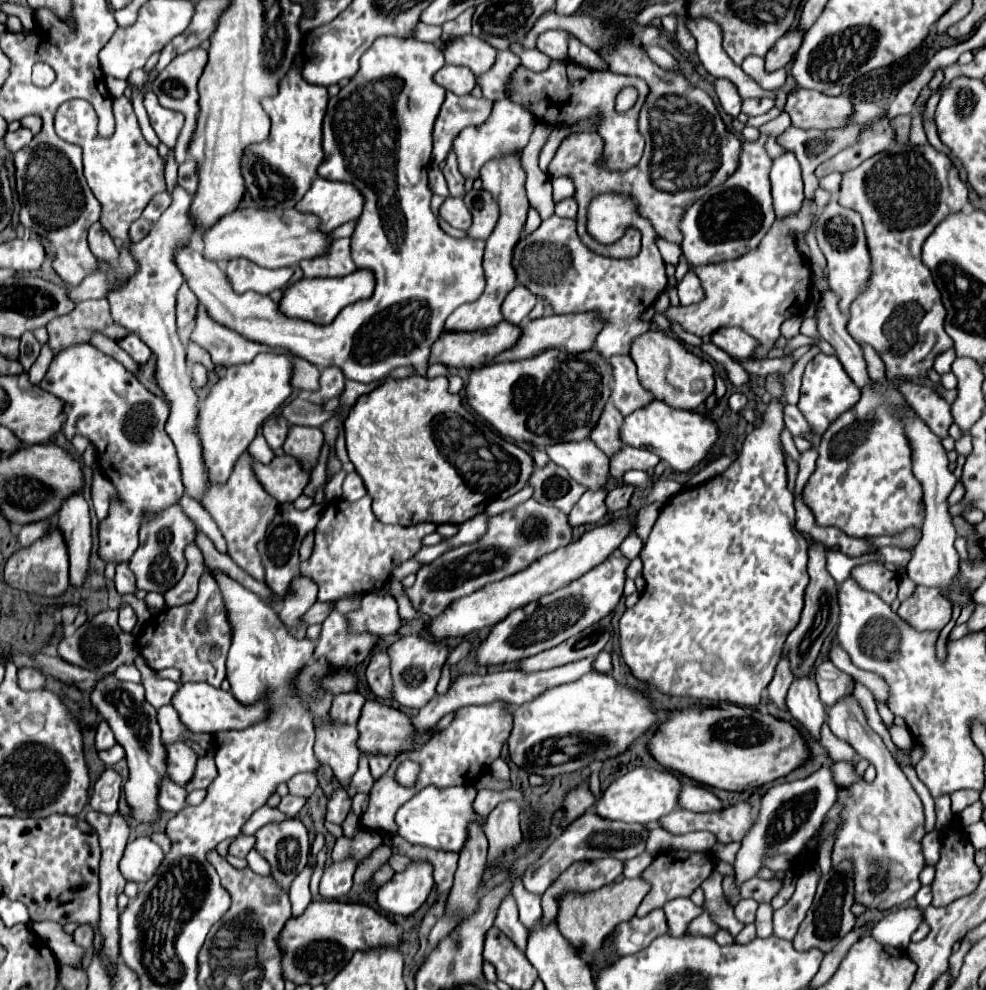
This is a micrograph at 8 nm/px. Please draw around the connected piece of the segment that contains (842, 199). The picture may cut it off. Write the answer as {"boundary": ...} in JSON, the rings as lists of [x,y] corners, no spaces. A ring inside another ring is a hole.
{"boundary":[[[891,144],[885,152],[879,152],[859,164],[853,170],[843,174],[839,192],[839,204],[853,208],[861,214],[867,246],[871,254],[871,276],[865,284],[865,290],[851,304],[851,318],[847,324],[849,334],[857,342],[865,342],[875,348],[881,360],[887,366],[887,376],[891,380],[903,378],[911,380],[917,376],[925,376],[929,368],[933,368],[933,360],[937,354],[945,352],[953,346],[949,334],[945,332],[945,308],[941,304],[939,290],[931,278],[929,268],[921,262],[921,246],[933,228],[949,216],[949,212],[963,210],[967,204],[967,184],[959,178],[959,170],[951,162],[951,158],[931,144],[915,146],[907,144]]]}

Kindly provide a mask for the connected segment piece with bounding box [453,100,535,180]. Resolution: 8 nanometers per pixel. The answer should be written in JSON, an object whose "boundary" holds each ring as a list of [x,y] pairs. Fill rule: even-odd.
{"boundary":[[[497,100],[493,106],[493,116],[489,116],[485,124],[477,128],[465,128],[465,132],[457,136],[457,142],[453,142],[453,150],[459,154],[459,172],[463,174],[463,178],[477,180],[483,164],[507,154],[515,154],[521,148],[525,148],[533,132],[533,126],[535,118],[525,106],[513,100]]]}

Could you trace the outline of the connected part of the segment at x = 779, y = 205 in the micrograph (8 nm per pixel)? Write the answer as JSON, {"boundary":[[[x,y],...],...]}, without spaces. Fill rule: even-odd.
{"boundary":[[[791,150],[773,160],[771,166],[771,192],[777,216],[789,216],[803,204],[803,178],[801,168]]]}

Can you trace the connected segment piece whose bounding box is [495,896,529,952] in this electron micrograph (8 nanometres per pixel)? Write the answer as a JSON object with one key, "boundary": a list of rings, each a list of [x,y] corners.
{"boundary":[[[507,896],[507,898],[503,900],[503,904],[499,906],[497,918],[495,918],[495,926],[497,926],[521,952],[525,952],[527,940],[529,940],[529,930],[519,922],[517,904],[515,904],[513,896]]]}

